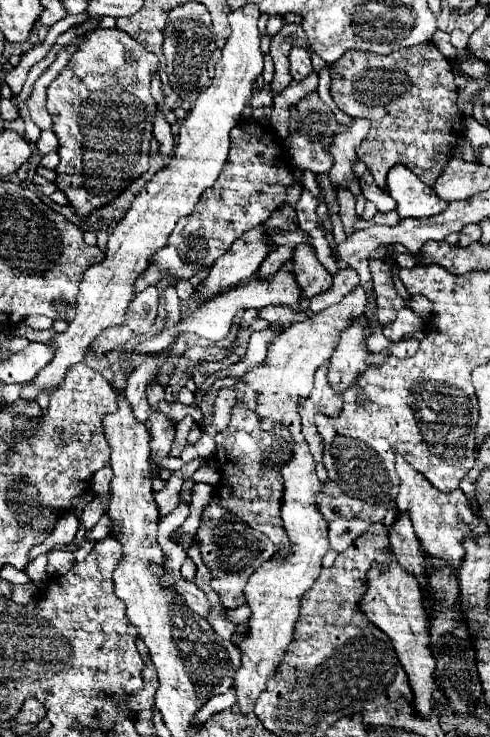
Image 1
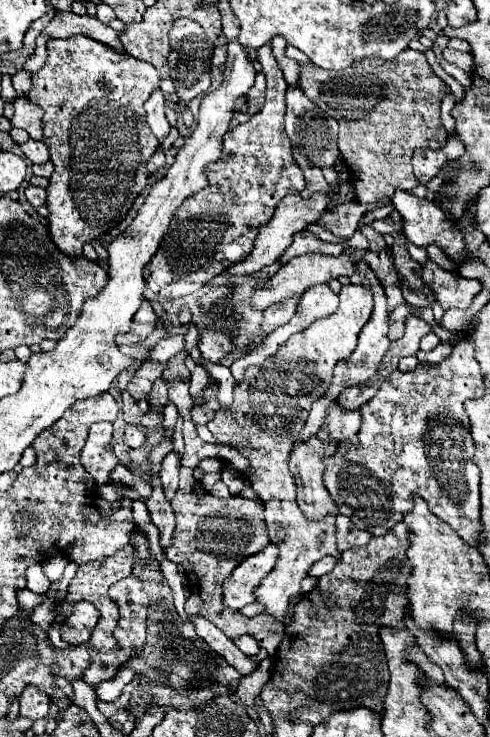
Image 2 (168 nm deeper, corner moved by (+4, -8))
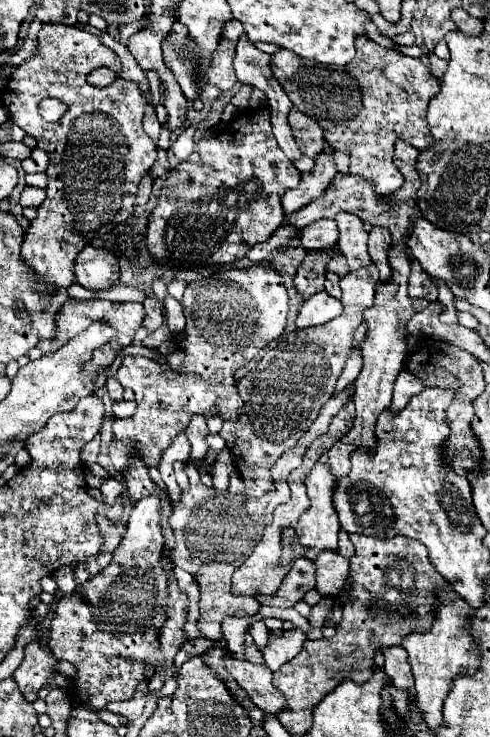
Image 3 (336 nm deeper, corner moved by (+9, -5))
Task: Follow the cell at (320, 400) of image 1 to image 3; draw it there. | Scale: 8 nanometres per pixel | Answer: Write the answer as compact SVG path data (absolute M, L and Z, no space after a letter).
M316 463L316 467L310 471L310 475L304 481L306 489L308 489L308 497L310 497L310 509L304 513L304 517L300 517L300 523L296 525L296 533L298 539L306 549L306 559L316 561L316 557L330 549L330 551L338 551L338 531L340 531L340 523L338 523L338 513L332 505L332 473L328 473L328 467L324 467L324 463Z

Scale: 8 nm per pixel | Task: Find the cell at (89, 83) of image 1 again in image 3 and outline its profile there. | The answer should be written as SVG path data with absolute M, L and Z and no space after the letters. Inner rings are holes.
M44 23L36 39L36 55L24 61L12 73L6 87L2 89L2 105L10 115L8 119L22 127L28 135L32 135L38 141L38 149L46 151L50 159L50 165L46 169L48 197L38 207L36 219L26 229L20 257L38 279L40 295L54 295L60 289L70 287L70 283L74 281L72 261L76 259L80 249L84 249L84 245L88 245L90 241L110 233L116 225L124 223L132 215L138 183L144 177L146 169L150 169L156 161L156 147L152 147L148 135L144 135L142 129L144 97L140 95L140 91L136 91L136 83L128 83L118 75L122 65L110 47L106 47L96 35L84 29L60 23ZM96 67L110 67L116 73L114 83L106 87L92 87L86 81L86 75ZM44 97L56 97L68 103L68 113L58 123L48 123L40 117L38 103Z

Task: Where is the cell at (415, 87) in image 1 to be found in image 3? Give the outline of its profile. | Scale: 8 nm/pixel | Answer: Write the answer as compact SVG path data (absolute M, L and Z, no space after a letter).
M366 35L356 37L356 57L344 67L324 67L288 49L278 49L270 57L272 75L288 93L294 107L314 119L336 149L348 147L350 173L372 181L376 193L394 193L404 183L392 161L396 139L408 141L418 149L432 147L426 109L430 99L440 91L440 83L420 59L380 47Z

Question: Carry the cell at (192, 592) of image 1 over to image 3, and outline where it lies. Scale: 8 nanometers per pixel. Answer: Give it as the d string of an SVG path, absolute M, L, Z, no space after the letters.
M236 657L226 659L228 671L244 691L248 691L252 703L260 707L264 713L278 715L288 709L284 695L272 685L272 671L266 665L256 665L250 661L238 661Z

